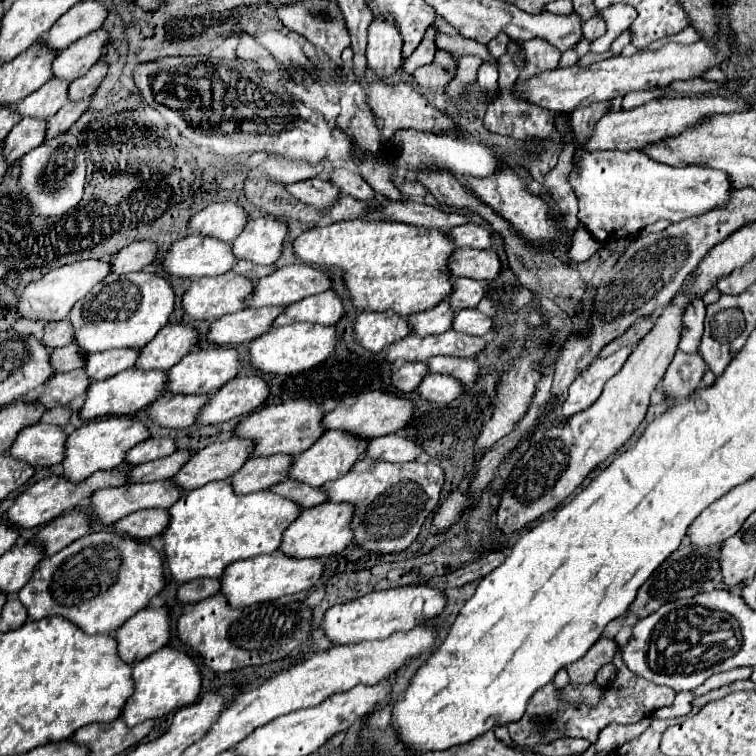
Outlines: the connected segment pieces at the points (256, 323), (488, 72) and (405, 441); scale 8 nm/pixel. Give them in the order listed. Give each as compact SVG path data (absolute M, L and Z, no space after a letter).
M266 306L266 308L246 308L220 320L212 322L208 332L208 342L216 346L240 346L250 340L262 336L272 328L278 314L284 312L286 306Z
M484 62L482 68L478 68L478 78L476 78L478 86L482 90L492 90L498 86L498 70L494 64L490 62Z
M388 434L382 438L372 438L370 448L366 450L366 458L372 460L384 460L384 462L412 462L416 460L424 450L416 442L412 442L406 436Z

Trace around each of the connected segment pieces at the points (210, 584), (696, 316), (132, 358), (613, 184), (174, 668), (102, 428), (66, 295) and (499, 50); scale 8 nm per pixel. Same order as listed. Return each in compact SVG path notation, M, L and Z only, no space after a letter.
M194 580L194 582L182 584L178 588L178 598L186 604L200 602L214 594L218 594L218 580Z
M700 296L692 298L682 316L682 338L680 338L680 350L682 352L696 352L700 338L704 332L704 321L706 315L706 306Z
M122 348L122 350L88 354L84 370L92 382L106 380L122 370L132 368L138 360L138 354L140 354L140 348Z
M640 150L582 152L568 182L578 198L578 220L600 242L634 236L658 220L676 224L706 214L718 204L724 204L732 192L724 172L702 166L674 168L654 162Z
M164 646L162 650L150 654L142 662L134 664L134 684L136 684L134 696L128 700L128 704L120 716L130 728L140 722L162 718L164 714L168 714L172 710L194 704L202 690L202 672L190 654Z
M114 416L114 418L90 420L68 436L66 460L62 462L64 466L62 476L66 476L68 480L86 480L86 476L92 476L98 470L118 468L126 458L126 452L148 438L150 438L148 426L136 418L126 418L126 416L116 418Z
M82 260L74 264L60 266L48 272L42 280L32 282L24 288L18 288L18 314L28 320L64 320L70 314L70 308L94 288L94 284L102 282L110 274L110 262L106 260Z
M500 34L500 36L496 36L486 48L488 48L488 52L494 56L494 58L500 58L504 52L506 52L506 44L510 42L510 38L506 36L506 34Z

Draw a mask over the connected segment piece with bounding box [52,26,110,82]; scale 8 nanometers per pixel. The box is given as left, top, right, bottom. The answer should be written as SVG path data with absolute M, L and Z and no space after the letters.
M104 26L76 40L70 48L62 50L54 60L54 68L52 68L54 78L68 82L80 78L82 74L88 72L92 64L100 60L100 56L104 54L104 46L108 42L110 42L110 32Z

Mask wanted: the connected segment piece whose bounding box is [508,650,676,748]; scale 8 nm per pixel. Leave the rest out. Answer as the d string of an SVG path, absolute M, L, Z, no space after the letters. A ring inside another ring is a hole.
M620 650L614 654L614 666L616 666L616 680L606 688L602 688L602 696L598 704L570 704L560 700L560 688L554 684L546 684L546 688L540 688L528 708L526 716L522 720L508 724L510 738L514 744L522 744L528 748L534 748L536 744L550 744L560 738L584 738L594 744L598 740L598 734L608 726L608 724L634 724L640 722L642 718L648 718L654 710L670 706L674 702L674 690L666 686L652 684L644 678L638 678L628 672L626 664L620 658ZM618 686L622 690L618 690Z

